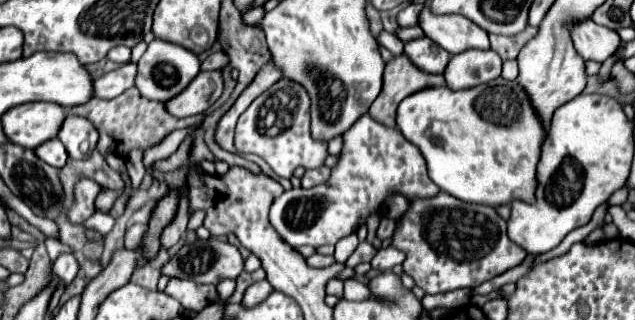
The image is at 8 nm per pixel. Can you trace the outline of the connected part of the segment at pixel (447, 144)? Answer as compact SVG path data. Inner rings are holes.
M498 77L460 91L452 91L446 85L416 91L416 95L408 95L408 99L400 103L396 111L396 127L412 145L422 151L428 163L430 179L448 195L466 203L480 203L490 207L508 205L516 197L534 203L536 165L540 161L544 129L536 119L528 95L516 81Z

